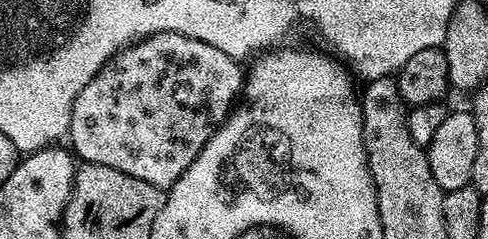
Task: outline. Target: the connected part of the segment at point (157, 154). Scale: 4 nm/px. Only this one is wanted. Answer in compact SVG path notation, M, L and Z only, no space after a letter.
M153 32L121 48L82 86L82 94L78 94L72 107L72 128L80 128L82 139L92 140L91 163L114 166L114 170L122 170L130 178L142 178L150 186L167 190L178 182L186 166L198 158L202 146L224 123L241 95L245 75L241 61L206 46L206 42L198 42L198 38Z

